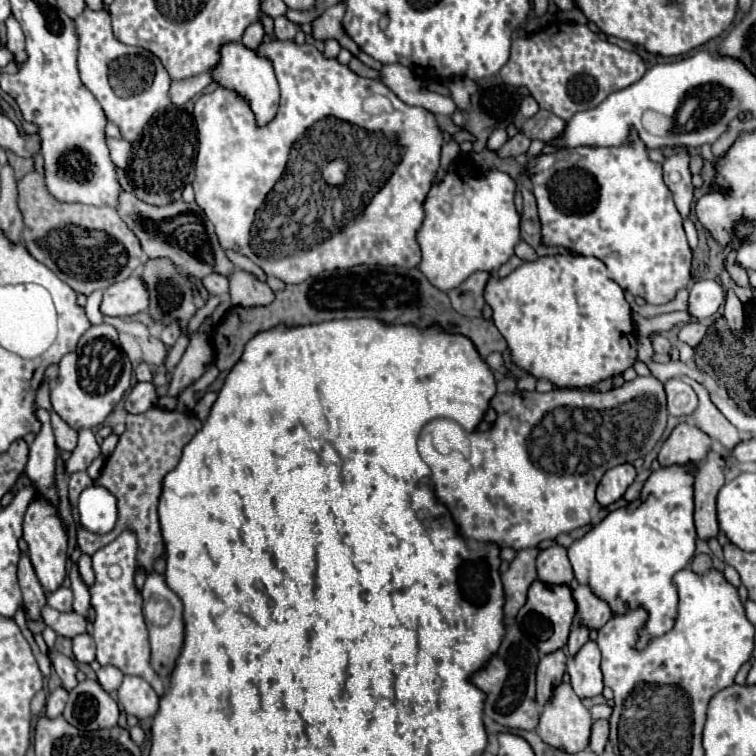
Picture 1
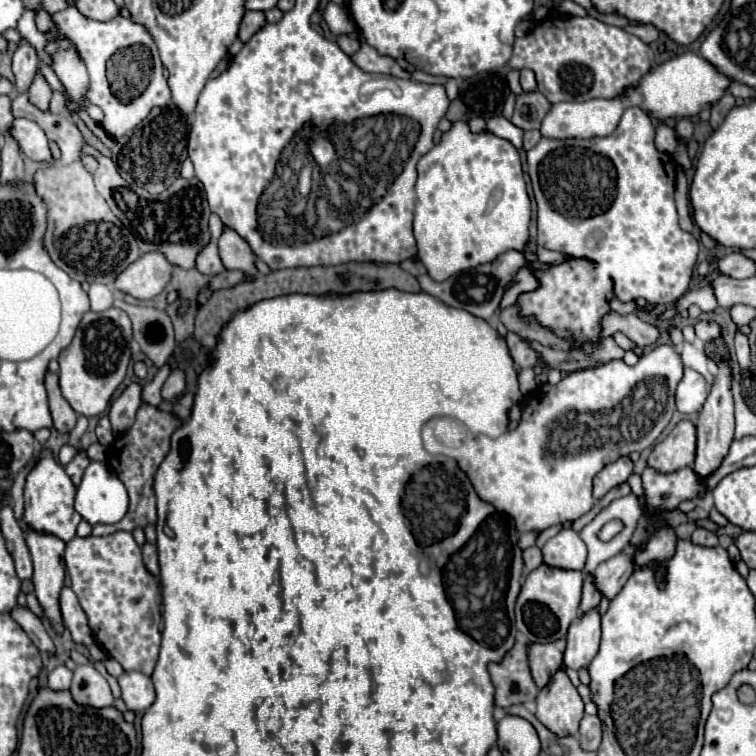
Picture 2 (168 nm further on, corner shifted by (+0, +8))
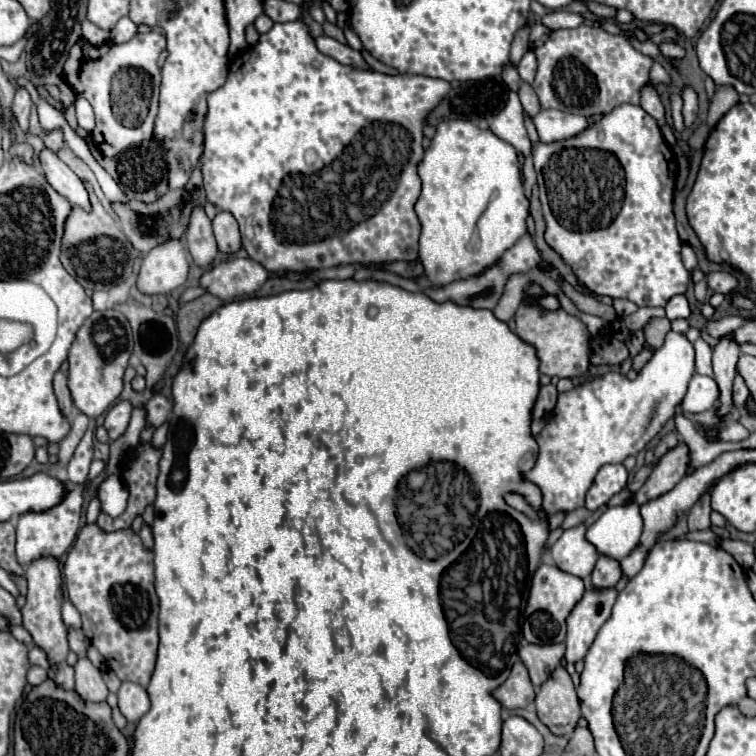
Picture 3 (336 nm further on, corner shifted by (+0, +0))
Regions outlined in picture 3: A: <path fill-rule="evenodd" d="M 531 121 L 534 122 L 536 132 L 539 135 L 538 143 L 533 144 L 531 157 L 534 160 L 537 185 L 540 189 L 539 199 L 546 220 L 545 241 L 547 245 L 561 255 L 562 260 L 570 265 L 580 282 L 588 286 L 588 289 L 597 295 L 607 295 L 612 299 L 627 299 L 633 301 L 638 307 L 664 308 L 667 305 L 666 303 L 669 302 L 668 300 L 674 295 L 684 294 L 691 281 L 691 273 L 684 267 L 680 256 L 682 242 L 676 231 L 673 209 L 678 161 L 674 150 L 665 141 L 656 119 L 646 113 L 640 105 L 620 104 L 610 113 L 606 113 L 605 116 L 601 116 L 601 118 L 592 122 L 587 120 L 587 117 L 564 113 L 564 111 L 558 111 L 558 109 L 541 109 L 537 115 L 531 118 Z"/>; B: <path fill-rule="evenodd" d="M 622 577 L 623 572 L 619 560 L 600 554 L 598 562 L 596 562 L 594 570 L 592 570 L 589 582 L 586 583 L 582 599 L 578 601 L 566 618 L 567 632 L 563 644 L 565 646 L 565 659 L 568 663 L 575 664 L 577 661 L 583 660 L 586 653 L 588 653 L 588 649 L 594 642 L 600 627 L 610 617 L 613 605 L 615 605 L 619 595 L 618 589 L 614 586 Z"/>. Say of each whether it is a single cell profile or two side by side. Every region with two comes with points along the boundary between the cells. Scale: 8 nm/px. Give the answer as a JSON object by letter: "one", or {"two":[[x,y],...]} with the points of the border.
{"A":{"two":[[590,122],[580,132],[567,138],[551,142],[539,140]]},"B":{"two":[[588,582],[595,588],[613,587]]}}

